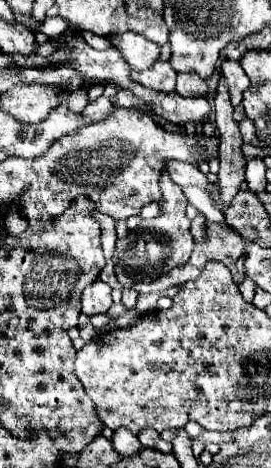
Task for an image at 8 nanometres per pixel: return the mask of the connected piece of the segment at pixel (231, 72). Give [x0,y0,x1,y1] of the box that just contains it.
[221,59,249,107]

